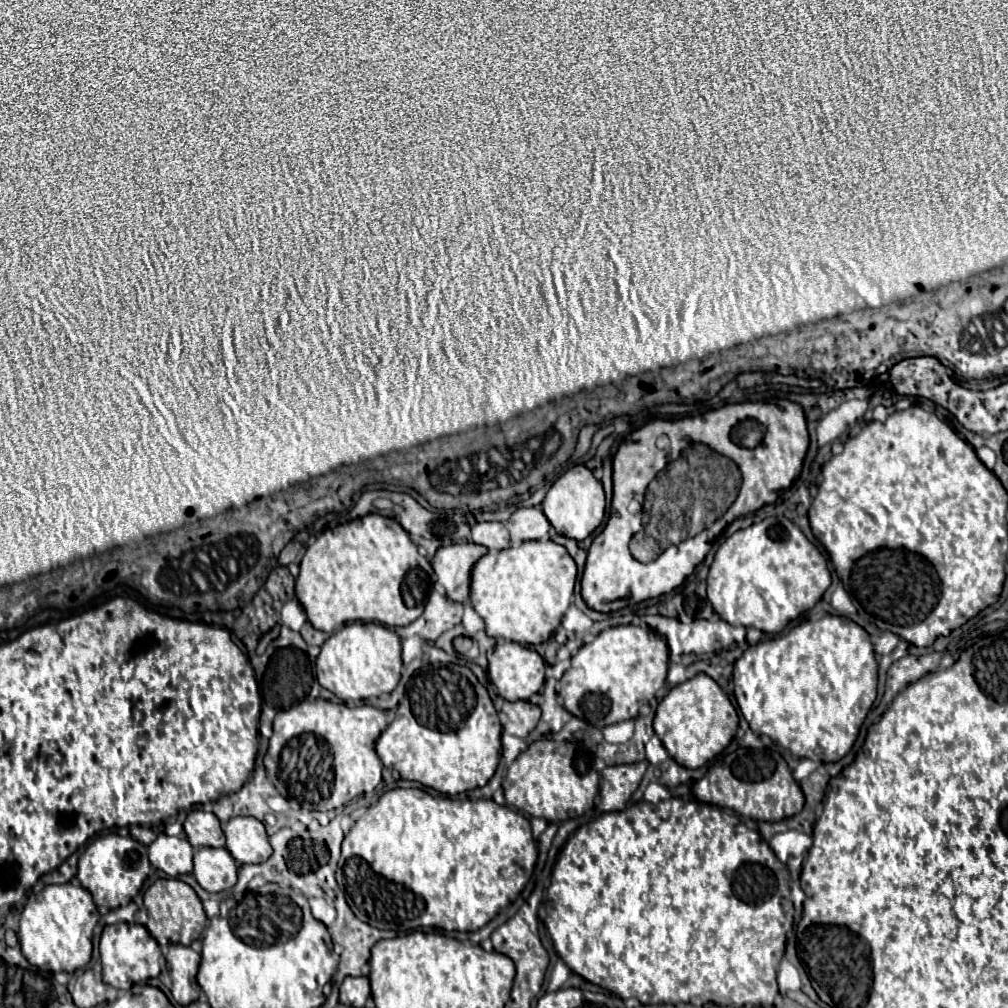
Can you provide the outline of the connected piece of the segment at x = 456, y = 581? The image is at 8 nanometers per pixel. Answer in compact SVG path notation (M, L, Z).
M457 543L437 549L431 565L449 599L461 601L459 597L471 595L471 569L485 553L487 547L475 543Z

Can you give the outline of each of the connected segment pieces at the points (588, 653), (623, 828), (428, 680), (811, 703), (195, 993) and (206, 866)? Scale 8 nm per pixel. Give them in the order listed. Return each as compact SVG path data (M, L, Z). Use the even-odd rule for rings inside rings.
M617 625L601 631L591 643L583 645L579 653L571 659L571 667L561 677L559 695L563 697L563 707L593 727L609 727L627 719L635 719L639 709L655 699L655 693L665 685L667 677L667 643L665 639L649 627L637 625Z
M671 797L657 805L653 803L635 803L623 811L603 813L595 821L581 825L563 845L557 863L551 873L551 885L547 887L545 903L545 927L551 933L555 951L567 963L567 967L621 999L639 999L641 1003L691 1003L691 1005L773 1005L779 987L777 987L777 969L785 955L785 935L793 929L794 907L789 888L789 871L775 857L765 839L749 829L737 815L727 813L721 807L707 805L701 801L683 801Z
M441 665L413 675L405 699L397 707L395 719L387 725L377 741L377 753L387 769L399 771L401 779L417 781L443 795L459 795L469 789L487 785L493 777L501 751L501 723L487 689L465 665Z
M825 615L817 621L805 621L787 635L773 637L749 647L735 661L735 699L753 733L769 735L775 743L789 749L799 759L831 762L843 759L877 697L878 664L873 643L863 627L847 617Z
M170 945L165 950L166 964L159 979L171 979L171 993L179 1005L189 1005L197 1001L201 989L197 985L197 969L201 955L185 945ZM170 946L170 947L169 947ZM169 950L169 953L168 953Z
M199 847L195 849L193 865L197 883L209 893L231 889L237 883L237 863L227 849Z

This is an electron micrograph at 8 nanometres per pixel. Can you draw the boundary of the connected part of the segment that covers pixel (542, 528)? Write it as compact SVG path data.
M541 507L517 509L507 521L507 529L511 533L511 545L519 545L529 539L545 539L551 523L547 521Z

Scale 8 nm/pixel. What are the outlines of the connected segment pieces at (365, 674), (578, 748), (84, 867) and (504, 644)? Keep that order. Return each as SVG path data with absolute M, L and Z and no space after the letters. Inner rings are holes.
M351 623L333 633L317 657L317 681L343 701L363 701L381 693L391 693L401 677L399 635L379 623Z
M539 739L531 743L507 769L507 775L503 779L503 791L505 791L505 801L507 805L531 815L545 819L549 823L563 823L569 817L579 817L587 809L595 805L595 797L599 793L599 773L593 767L591 753L577 741L567 741L559 743L555 739Z
M109 833L91 841L89 847L83 851L83 855L79 857L77 879L91 893L97 907L117 909L125 907L140 892L143 881L149 875L149 869L151 865L147 859L145 845L135 841L133 837L121 837L117 833Z
M499 639L495 649L487 655L489 657L489 679L493 681L493 685L497 687L499 695L507 701L519 701L519 699L529 699L531 695L539 693L539 689L543 687L545 681L545 661L541 659L541 655L535 649L527 649L519 643L507 641L507 639Z

